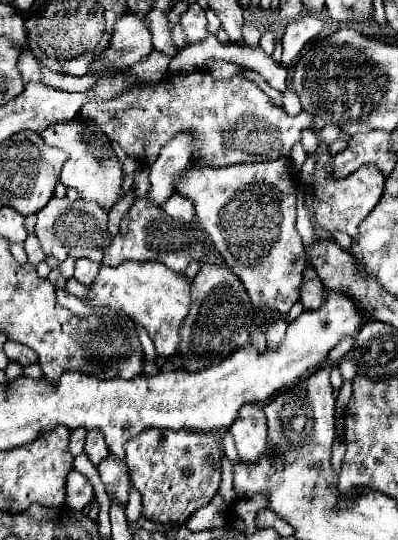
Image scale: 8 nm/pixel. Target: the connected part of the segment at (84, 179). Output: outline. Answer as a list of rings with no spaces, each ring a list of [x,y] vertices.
[[[75,118],[71,122],[51,124],[47,130],[41,132],[41,136],[47,146],[61,148],[71,154],[71,158],[63,164],[61,184],[79,190],[81,200],[93,200],[107,212],[115,206],[115,202],[119,202],[121,186],[123,186],[123,168],[119,166],[111,142],[103,134],[103,130],[99,130],[97,124],[87,122],[83,118]]]

